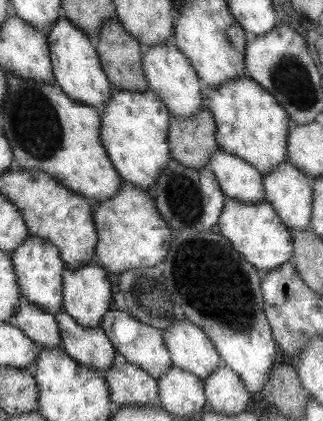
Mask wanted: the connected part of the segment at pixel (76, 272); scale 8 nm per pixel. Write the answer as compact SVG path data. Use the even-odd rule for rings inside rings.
M87 263L62 272L62 311L82 327L96 328L110 309L110 281L106 273Z

